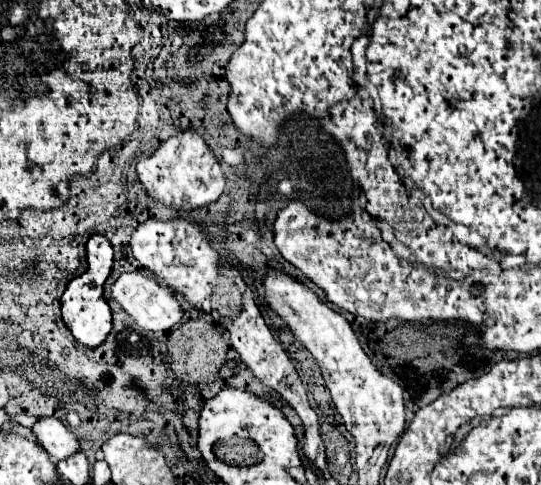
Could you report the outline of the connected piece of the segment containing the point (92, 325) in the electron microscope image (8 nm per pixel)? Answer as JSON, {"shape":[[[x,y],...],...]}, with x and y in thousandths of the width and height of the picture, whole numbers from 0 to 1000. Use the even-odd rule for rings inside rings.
{"shape":[[[174,485],[163,497],[163,559],[140,575],[129,579],[115,608],[115,658],[122,674],[133,682],[140,703],[148,703],[159,715],[181,715],[207,678],[207,637],[200,621],[192,616],[192,584],[203,571],[207,559],[207,534],[211,522],[174,522]]]}

